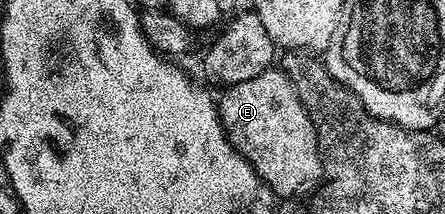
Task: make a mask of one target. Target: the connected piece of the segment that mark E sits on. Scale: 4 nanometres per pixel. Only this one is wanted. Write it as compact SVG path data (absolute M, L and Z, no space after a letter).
M270 67L263 75L228 86L224 92L221 101L219 97L219 112L225 135L235 151L248 159L274 198L296 198L304 185L312 186L321 177L315 127L286 73Z

